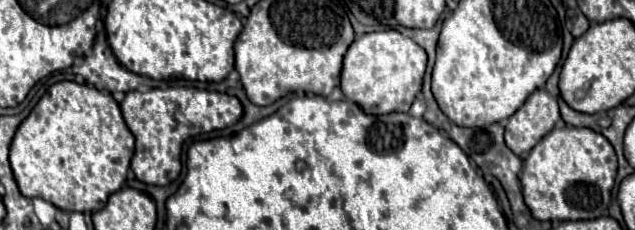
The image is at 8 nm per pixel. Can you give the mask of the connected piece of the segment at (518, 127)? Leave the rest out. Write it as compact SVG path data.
M543 88L535 90L525 104L509 118L505 126L505 144L519 156L527 158L529 150L553 130L559 120L557 100Z

